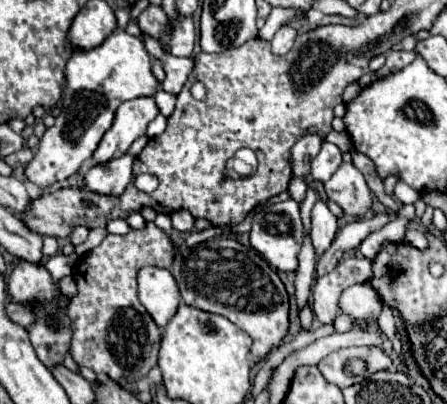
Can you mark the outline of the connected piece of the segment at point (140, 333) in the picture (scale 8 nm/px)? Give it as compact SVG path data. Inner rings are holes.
M147 221L143 229L131 229L127 235L107 235L75 267L77 295L69 301L71 315L71 355L75 363L107 375L121 385L145 377L157 363L161 329L137 299L137 273L141 267L171 267L179 247L173 239Z

